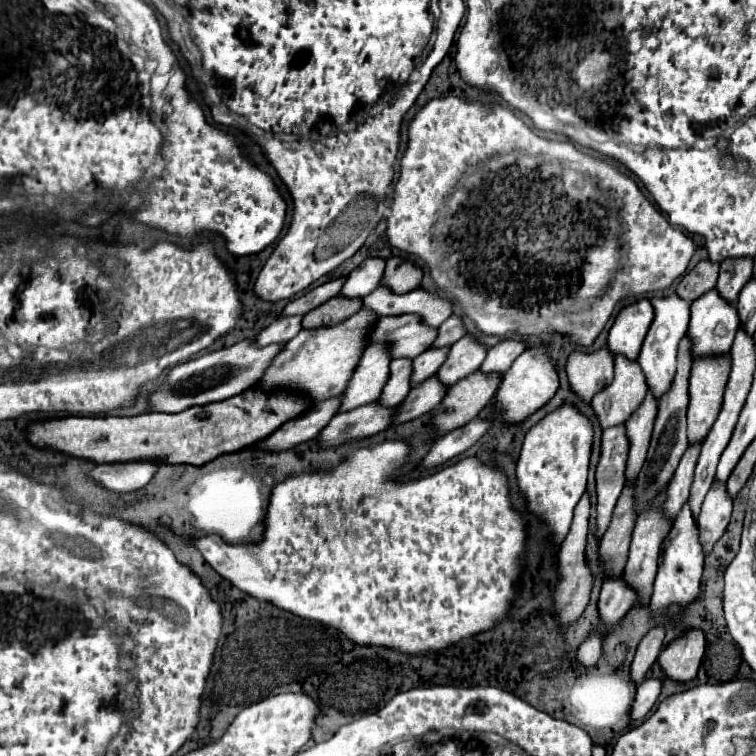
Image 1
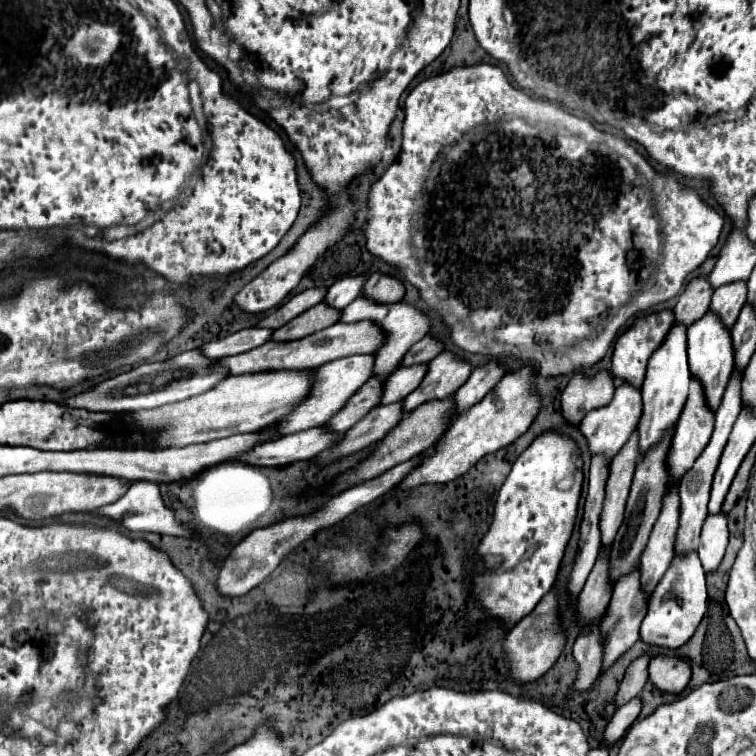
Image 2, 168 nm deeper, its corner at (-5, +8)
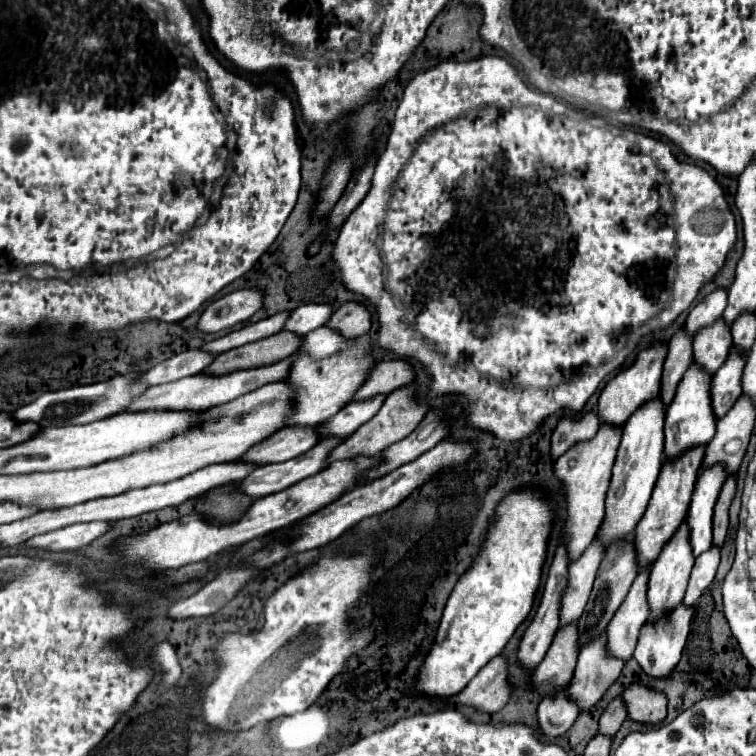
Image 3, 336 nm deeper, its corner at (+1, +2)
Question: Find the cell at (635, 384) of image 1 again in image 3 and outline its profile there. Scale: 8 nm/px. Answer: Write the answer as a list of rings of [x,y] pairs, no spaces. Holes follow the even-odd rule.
[[[601,422],[597,434],[591,440],[577,442],[555,462],[555,474],[557,478],[563,480],[567,488],[567,522],[563,526],[561,536],[569,538],[567,550],[571,560],[575,560],[585,550],[585,546],[589,546],[605,516],[605,494],[609,490],[611,468],[619,450],[621,434],[623,434],[623,428]]]

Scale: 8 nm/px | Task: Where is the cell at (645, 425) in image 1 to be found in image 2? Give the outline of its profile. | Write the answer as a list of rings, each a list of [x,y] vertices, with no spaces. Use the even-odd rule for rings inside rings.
[[[633,432],[629,442],[615,456],[615,460],[611,464],[607,486],[605,486],[603,510],[601,510],[601,516],[599,516],[601,550],[607,550],[613,544],[613,538],[615,538],[615,534],[617,534],[621,522],[623,522],[625,502],[627,502],[627,496],[629,496],[637,458],[639,458],[637,432]]]

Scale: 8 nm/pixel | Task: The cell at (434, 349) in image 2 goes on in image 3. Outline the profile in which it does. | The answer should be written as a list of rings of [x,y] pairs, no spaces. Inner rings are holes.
[[[399,358],[399,360],[385,360],[375,366],[371,372],[371,378],[365,382],[365,386],[355,394],[353,400],[365,400],[377,394],[389,394],[399,386],[411,384],[415,378],[413,366]]]

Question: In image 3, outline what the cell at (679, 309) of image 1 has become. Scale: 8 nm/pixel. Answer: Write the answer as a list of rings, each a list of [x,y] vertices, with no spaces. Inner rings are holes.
[[[657,394],[657,398],[651,398],[645,404],[641,404],[637,412],[623,426],[623,438],[621,438],[617,460],[613,466],[613,478],[611,478],[611,486],[609,486],[607,502],[605,502],[605,518],[597,532],[603,546],[615,540],[629,538],[645,512],[645,506],[651,498],[651,492],[653,492],[653,486],[655,486],[655,480],[659,476],[663,456],[665,456],[663,454],[665,410],[667,410],[665,402],[661,394]]]

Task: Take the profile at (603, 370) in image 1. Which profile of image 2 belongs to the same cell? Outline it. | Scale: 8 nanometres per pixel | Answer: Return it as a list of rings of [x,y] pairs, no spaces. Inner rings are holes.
[[[599,372],[591,380],[587,380],[583,374],[575,374],[561,394],[563,418],[577,426],[587,412],[607,406],[613,398],[613,390],[615,382],[607,372]]]

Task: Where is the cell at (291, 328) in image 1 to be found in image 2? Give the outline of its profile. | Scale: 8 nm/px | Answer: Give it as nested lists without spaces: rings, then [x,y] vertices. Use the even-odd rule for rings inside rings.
[[[247,328],[247,330],[239,330],[227,338],[221,338],[217,342],[209,342],[203,344],[199,350],[201,354],[207,354],[213,360],[225,358],[229,354],[239,354],[245,350],[251,350],[253,346],[261,346],[271,338],[271,330],[267,328]]]

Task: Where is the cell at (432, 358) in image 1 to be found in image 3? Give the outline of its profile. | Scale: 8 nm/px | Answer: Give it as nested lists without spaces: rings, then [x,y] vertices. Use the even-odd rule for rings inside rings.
[[[373,396],[373,398],[365,398],[359,402],[351,402],[347,404],[341,412],[337,412],[333,418],[325,420],[321,424],[321,436],[339,436],[345,438],[349,434],[353,434],[353,430],[357,430],[357,426],[369,422],[377,410],[383,406],[385,396]]]

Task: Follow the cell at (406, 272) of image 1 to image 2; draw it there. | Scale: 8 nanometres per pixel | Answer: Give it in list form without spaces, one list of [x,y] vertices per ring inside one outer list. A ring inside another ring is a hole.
[[[371,274],[365,280],[363,292],[361,292],[361,296],[369,298],[377,304],[383,304],[383,306],[399,302],[403,298],[403,294],[405,294],[403,282],[393,276],[385,276],[385,274]]]

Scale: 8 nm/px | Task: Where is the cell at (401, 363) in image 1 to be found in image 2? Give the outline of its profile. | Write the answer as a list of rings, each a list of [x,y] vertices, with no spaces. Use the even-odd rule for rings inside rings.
[[[377,378],[367,380],[367,384],[363,384],[363,388],[359,388],[359,392],[355,392],[347,400],[347,404],[335,416],[331,416],[331,420],[323,424],[323,428],[335,428],[335,432],[345,432],[355,422],[359,422],[371,408],[379,404],[383,382],[385,380],[377,380]]]

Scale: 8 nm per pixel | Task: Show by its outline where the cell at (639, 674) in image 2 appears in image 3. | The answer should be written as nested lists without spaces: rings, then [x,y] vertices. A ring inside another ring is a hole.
[[[617,696],[609,702],[605,712],[601,714],[599,732],[607,734],[607,736],[615,736],[615,732],[625,722],[625,718],[627,718],[627,708],[625,708],[625,702],[623,702],[623,696]]]

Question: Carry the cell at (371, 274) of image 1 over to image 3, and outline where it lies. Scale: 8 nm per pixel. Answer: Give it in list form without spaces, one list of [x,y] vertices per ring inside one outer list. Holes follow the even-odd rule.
[[[303,304],[291,312],[289,324],[285,324],[285,328],[303,336],[303,334],[323,326],[331,314],[333,314],[331,304]]]

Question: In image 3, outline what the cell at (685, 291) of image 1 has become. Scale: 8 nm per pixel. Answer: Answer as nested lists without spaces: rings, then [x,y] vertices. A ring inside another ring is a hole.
[[[681,326],[669,340],[669,354],[667,354],[667,360],[663,366],[661,394],[663,394],[663,400],[667,406],[673,400],[677,382],[681,380],[683,372],[691,364],[691,358],[693,358],[693,338],[685,332],[685,326]]]

